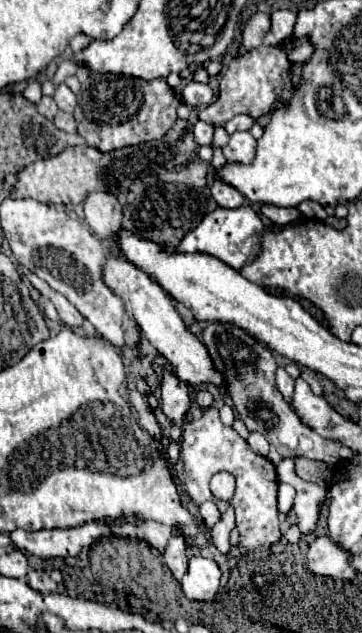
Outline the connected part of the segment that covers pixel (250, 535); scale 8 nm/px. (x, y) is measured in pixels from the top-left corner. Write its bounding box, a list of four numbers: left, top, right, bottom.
[180,408,280,548]

